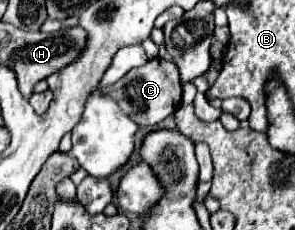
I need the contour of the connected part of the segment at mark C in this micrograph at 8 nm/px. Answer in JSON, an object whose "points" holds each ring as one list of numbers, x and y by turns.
{"points":[[162,58,148,60,142,68,134,68,122,80,104,88,104,94,118,102,118,106,140,126,156,126,166,120,178,106,182,98,182,82,178,68]]}

